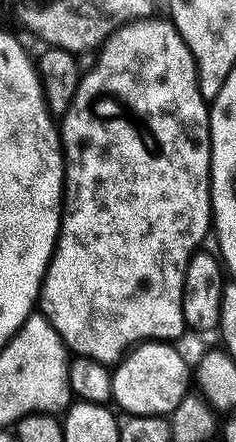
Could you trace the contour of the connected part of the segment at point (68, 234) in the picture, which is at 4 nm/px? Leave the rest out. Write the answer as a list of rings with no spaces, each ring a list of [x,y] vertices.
[[[170,20],[132,22],[116,30],[98,50],[99,58],[91,70],[79,78],[77,95],[61,117],[63,143],[63,218],[59,224],[59,238],[55,253],[47,265],[43,286],[39,288],[38,308],[45,319],[61,335],[68,350],[80,357],[88,357],[108,367],[114,366],[132,347],[145,341],[174,342],[185,333],[183,324],[183,280],[191,257],[213,229],[211,216],[211,114],[209,103],[201,95],[197,83],[195,60],[185,47],[185,39]]]

